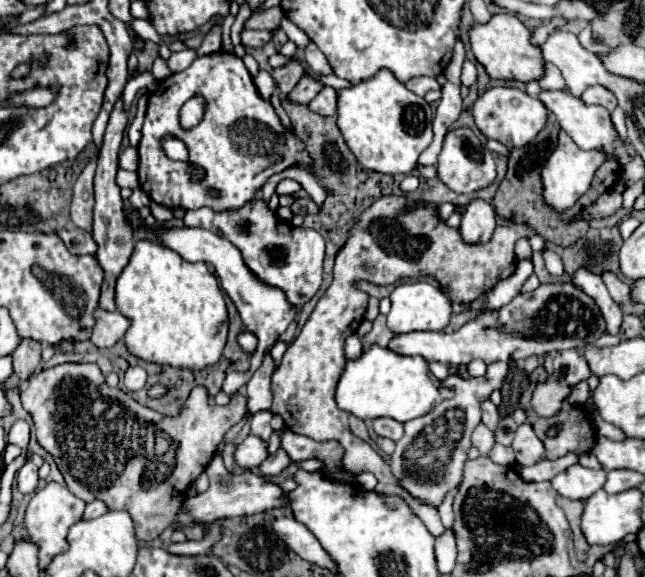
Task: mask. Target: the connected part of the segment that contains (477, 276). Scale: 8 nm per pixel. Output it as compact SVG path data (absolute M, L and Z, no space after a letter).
M381 196L379 200L375 200L369 208L365 208L357 220L351 226L351 234L345 242L345 246L339 250L337 258L335 258L335 266L333 266L333 282L327 288L327 292L321 296L321 300L317 302L313 314L309 316L309 320L305 322L305 326L301 328L299 336L293 340L293 344L289 344L279 368L273 372L273 414L281 414L285 420L285 426L291 432L309 436L313 440L339 440L345 448L345 458L343 458L343 468L347 474L357 476L361 472L371 472L377 476L379 484L375 488L375 492L397 492L397 496L401 496L403 500L409 500L409 506L413 508L413 512L419 516L419 520L429 528L429 532L433 536L439 536L445 528L441 524L441 518L437 514L437 508L423 502L421 498L411 496L403 486L397 486L399 480L393 476L389 464L383 460L383 456L379 452L375 452L365 440L357 438L355 434L351 434L349 430L349 414L345 410L337 408L335 402L335 388L337 388L337 380L341 378L341 372L345 370L345 338L355 334L355 330L359 328L359 324L365 318L365 310L367 310L367 294L359 292L355 288L357 280L367 280L371 284L395 284L401 278L419 278L419 276L433 276L439 286L441 292L447 296L449 302L461 302L461 304L471 304L479 294L491 290L499 280L503 280L507 274L511 276L515 272L515 252L513 252L513 244L517 238L521 236L533 236L535 230L527 224L509 224L509 226L497 226L491 240L485 244L467 244L461 238L459 228L451 228L445 224L445 220L439 218L437 208L433 208L429 202L423 200L409 200L407 196Z

